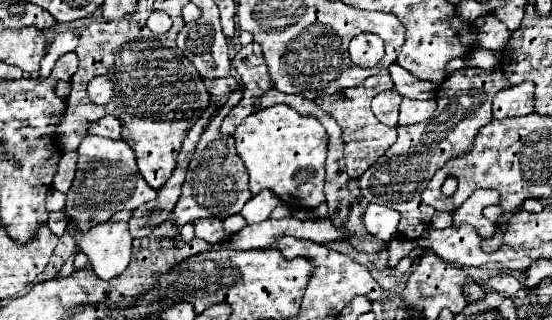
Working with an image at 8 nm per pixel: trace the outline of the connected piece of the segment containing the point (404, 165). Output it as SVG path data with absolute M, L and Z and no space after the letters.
M465 67L448 76L437 91L437 111L431 119L413 125L397 125L399 137L395 145L367 169L371 175L361 175L357 179L361 193L371 193L371 197L377 197L377 203L401 213L397 237L414 240L429 229L435 209L421 201L421 189L427 187L427 181L443 167L447 157L465 153L471 147L477 129L491 121L491 99L497 89L505 89L509 83L503 73L483 73L483 70Z

